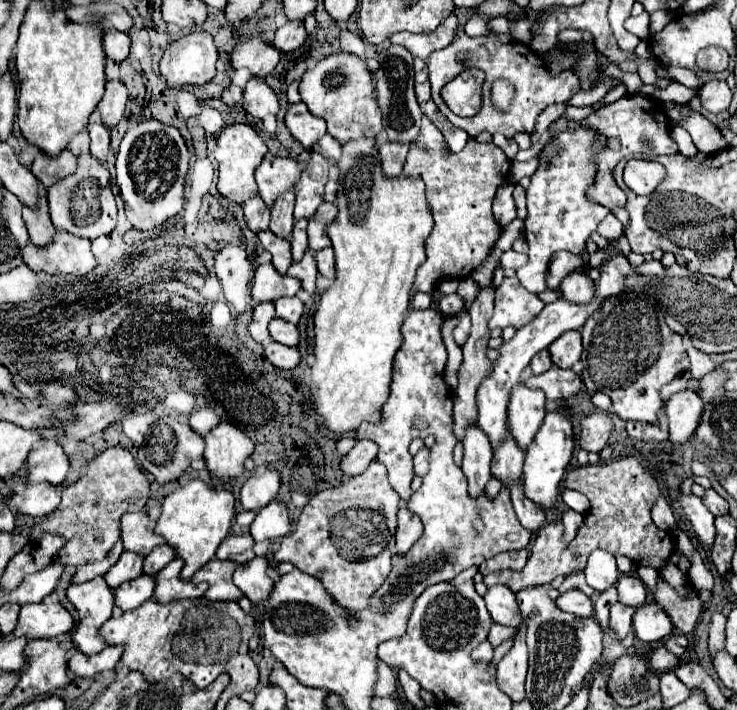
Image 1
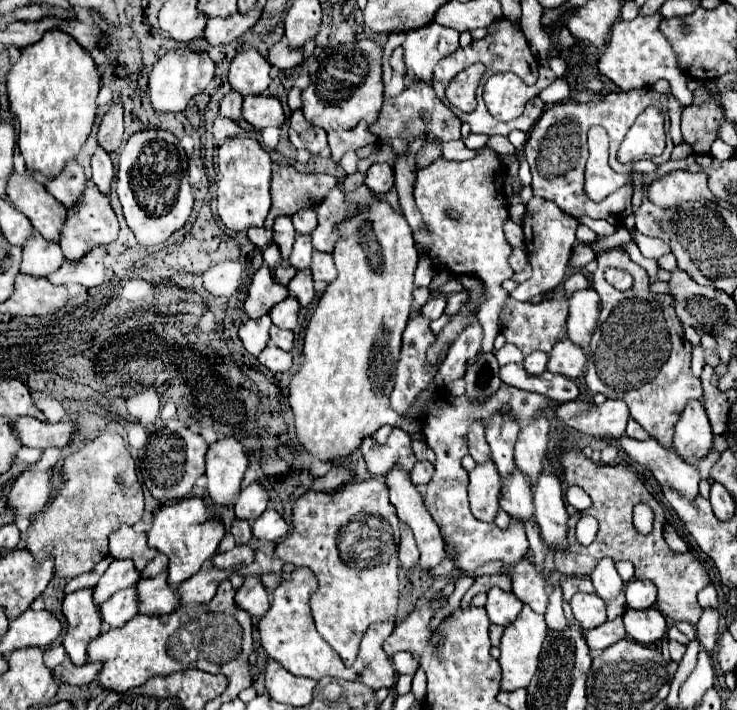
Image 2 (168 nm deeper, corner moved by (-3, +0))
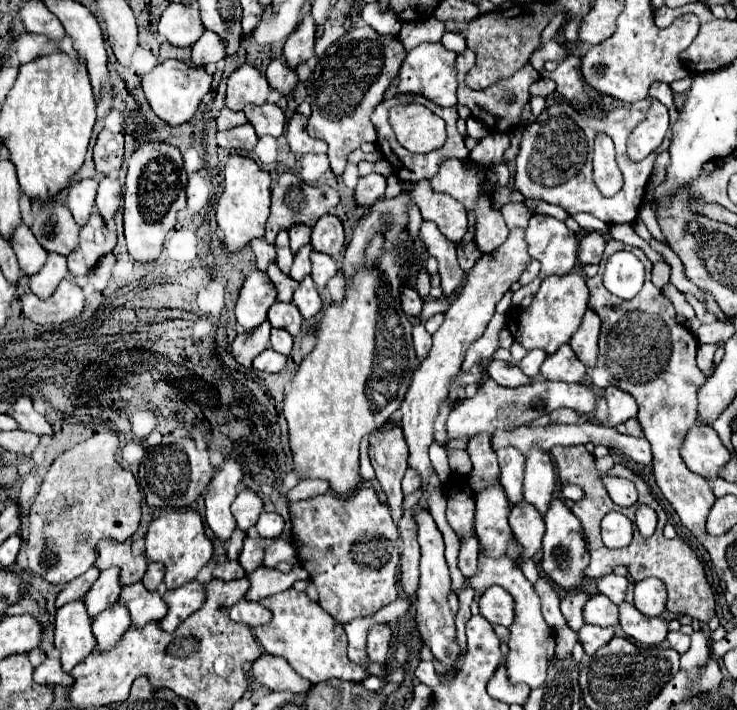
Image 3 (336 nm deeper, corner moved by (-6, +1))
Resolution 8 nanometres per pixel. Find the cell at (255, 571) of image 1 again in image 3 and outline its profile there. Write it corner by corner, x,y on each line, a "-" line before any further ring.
241,599
231,607
229,617
237,623
245,623
249,627
257,627
257,625
265,625
271,621
271,613
267,607
263,607
259,601
247,601

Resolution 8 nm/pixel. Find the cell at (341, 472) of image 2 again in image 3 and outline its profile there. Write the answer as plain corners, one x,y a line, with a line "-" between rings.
303,479
297,487
293,487
287,497
289,497
289,503
293,501
299,501
299,499
311,499
311,497
317,497
317,495
325,495
331,491
331,485
327,481
321,481
321,479

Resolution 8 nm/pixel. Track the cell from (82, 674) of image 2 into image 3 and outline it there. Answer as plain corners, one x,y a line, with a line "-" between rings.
47,659
39,667
35,667
33,679
43,685
63,685
63,687
73,685
73,677
61,669
61,661
57,659

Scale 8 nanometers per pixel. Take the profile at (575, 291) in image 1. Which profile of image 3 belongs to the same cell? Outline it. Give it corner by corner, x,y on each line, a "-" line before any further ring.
587,309
579,329
575,331
575,335
569,341
569,345
577,353
577,357
589,367
593,367
597,361
599,327
601,327
601,319
597,317
597,313
593,313
593,309

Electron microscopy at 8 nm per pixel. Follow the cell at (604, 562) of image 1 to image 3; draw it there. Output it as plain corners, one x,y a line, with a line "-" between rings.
609,573
609,575
603,575
597,579
597,589
601,595
609,597
615,605
621,605
623,599
625,599
625,591
627,591
627,577
621,577
621,575
615,575
615,573

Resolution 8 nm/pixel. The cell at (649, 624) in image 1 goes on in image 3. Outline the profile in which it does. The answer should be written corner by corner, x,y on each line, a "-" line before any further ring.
629,603
619,607
619,625
627,637
645,645
657,645
667,637
667,621
663,617
645,617

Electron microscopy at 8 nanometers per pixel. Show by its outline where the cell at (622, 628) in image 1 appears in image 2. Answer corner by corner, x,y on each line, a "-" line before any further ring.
618,616
616,620
608,620
608,622
604,622
598,628
586,630
584,636
586,636
586,644
588,644
588,648
592,652
594,650
604,650
604,648
612,646
614,642
626,638
626,630
622,626
622,616

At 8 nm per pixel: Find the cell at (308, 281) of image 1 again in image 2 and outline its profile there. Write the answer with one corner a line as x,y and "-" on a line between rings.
300,270
288,284
288,292
300,302
300,306
308,306
314,300
314,280
310,270

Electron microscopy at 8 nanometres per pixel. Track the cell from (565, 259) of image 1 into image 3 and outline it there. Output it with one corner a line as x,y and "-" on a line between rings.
587,233
579,243
579,263
599,263
605,249
601,233

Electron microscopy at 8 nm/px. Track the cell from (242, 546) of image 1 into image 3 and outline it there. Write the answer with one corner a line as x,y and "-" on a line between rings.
227,559
227,561
215,565
213,577
215,577
215,579
223,579
223,581
241,579
241,577
245,577
245,569
241,567
239,561
229,561
229,559

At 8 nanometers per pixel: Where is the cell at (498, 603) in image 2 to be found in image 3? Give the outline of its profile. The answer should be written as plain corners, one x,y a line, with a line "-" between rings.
499,585
489,587
481,599
479,599
479,609
481,615
489,621
489,623
499,623
509,627
515,619
515,601
513,597

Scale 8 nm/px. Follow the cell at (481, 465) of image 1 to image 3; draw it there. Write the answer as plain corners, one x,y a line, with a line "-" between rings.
493,481
475,493
475,531
481,549
491,557
505,555
505,545
511,537
507,515
509,499
499,481

